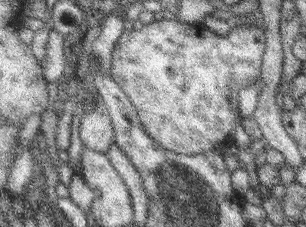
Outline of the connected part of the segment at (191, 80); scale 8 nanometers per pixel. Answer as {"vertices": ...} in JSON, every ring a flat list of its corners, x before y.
{"vertices":[[168,19,154,20,153,22,144,24,138,30,126,30,119,35,111,53,112,59,109,75,114,80,114,83,118,85,118,88,126,95,128,102,130,102,132,108,135,110,136,116,138,116,138,122,142,125,142,130,144,130,156,144,167,152,173,152,177,155,195,155,204,151,213,150,214,144,231,142,235,129,234,125,236,123,235,117,239,114,238,107,235,114,233,113,234,108,231,107,232,93,252,84,254,80,258,79,264,48,265,35,263,31,256,28,256,26,233,27,230,24,228,34,226,34,226,36,219,36,208,30,208,28,200,22,188,24]]}

